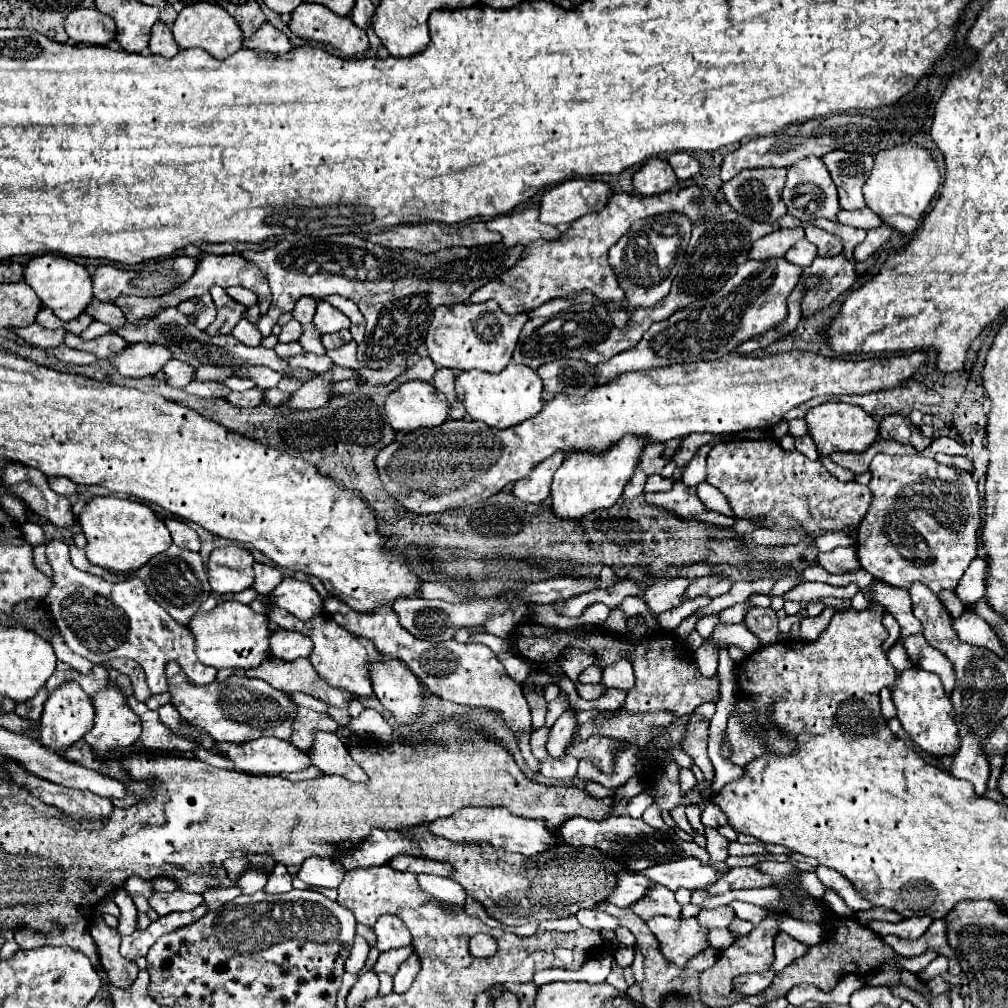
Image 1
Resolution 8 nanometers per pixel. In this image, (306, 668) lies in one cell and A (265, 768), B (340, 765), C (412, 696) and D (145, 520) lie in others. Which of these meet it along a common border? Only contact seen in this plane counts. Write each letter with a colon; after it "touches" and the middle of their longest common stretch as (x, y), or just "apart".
A: apart
B: apart
C: apart
D: apart

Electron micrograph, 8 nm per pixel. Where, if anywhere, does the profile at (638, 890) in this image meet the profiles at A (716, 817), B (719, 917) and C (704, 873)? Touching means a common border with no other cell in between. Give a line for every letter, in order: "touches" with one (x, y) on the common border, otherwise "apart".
A: apart
B: apart
C: touches (641, 875)

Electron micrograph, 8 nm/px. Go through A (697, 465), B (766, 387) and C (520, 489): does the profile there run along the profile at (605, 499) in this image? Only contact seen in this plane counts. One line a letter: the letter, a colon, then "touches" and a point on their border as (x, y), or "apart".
A: apart
B: touches (612, 445)
C: touches (553, 476)

